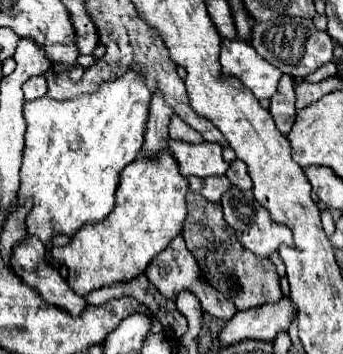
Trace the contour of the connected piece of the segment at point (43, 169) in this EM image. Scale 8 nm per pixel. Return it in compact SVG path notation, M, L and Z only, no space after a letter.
M127 72L125 76L105 82L97 94L83 94L73 100L53 100L39 98L25 104L25 150L23 150L23 166L21 166L21 188L19 202L33 202L33 208L27 214L27 234L37 236L43 244L49 244L55 236L67 234L73 236L79 228L89 222L105 220L105 216L113 210L113 194L119 182L119 172L131 164L143 144L147 114L149 114L151 94L143 82L143 78L135 72Z

